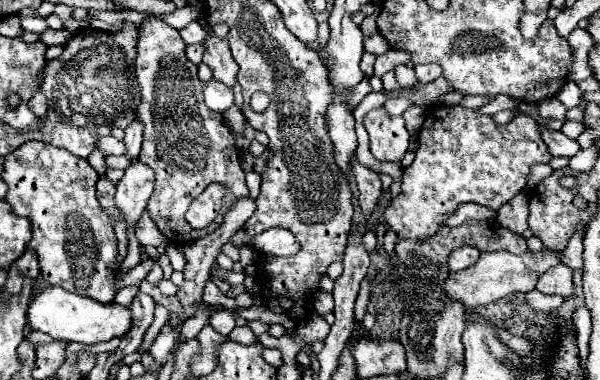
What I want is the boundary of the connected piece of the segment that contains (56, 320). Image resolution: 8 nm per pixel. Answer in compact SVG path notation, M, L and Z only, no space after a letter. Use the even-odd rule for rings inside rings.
M47 286L41 294L33 296L27 318L33 330L45 332L53 340L81 342L81 344L107 342L117 336L121 338L131 328L131 310L127 306L121 306L117 302L101 304L97 300L89 300L87 296L67 292L59 286Z

